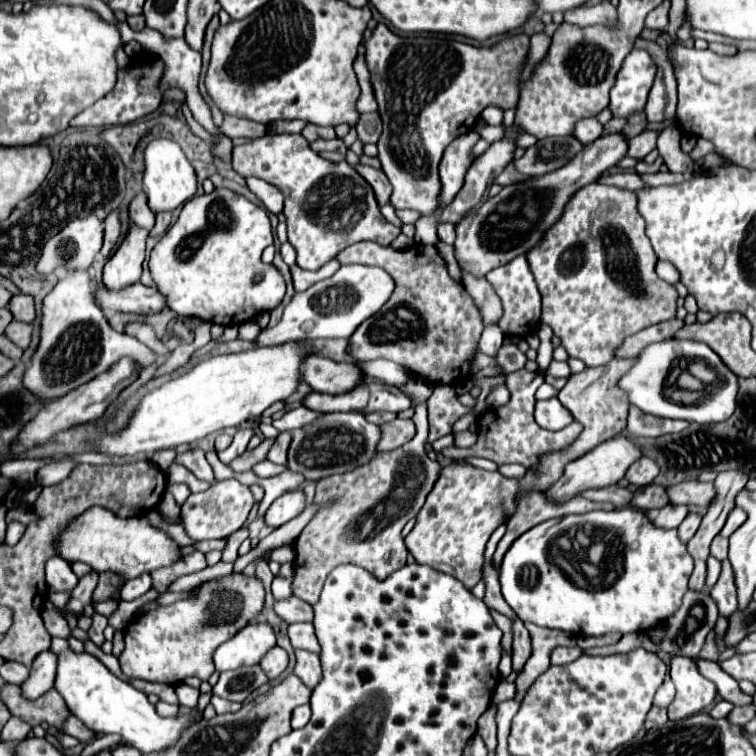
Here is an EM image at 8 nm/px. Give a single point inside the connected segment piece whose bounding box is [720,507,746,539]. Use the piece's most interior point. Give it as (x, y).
(737, 516)

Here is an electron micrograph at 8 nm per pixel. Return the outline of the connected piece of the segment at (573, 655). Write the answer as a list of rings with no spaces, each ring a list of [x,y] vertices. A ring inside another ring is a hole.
[[[556,647],[552,651],[552,665],[566,665],[576,661],[584,651],[580,647]]]

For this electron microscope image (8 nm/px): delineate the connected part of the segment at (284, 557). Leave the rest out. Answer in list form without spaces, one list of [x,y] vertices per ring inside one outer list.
[[[285,546],[285,549],[281,549],[281,554],[277,556],[264,556],[265,561],[269,562],[270,560],[281,562],[281,563],[294,563],[295,551],[292,546]]]

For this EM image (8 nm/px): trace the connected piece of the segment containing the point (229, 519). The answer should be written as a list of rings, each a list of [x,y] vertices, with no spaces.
[[[236,479],[216,481],[216,483],[212,483],[212,487],[208,491],[196,493],[196,495],[192,493],[188,497],[188,501],[182,505],[184,529],[196,541],[228,537],[230,533],[238,531],[246,523],[252,505],[254,505],[254,497],[252,497],[252,493],[250,493],[250,489],[246,485],[242,485]]]

